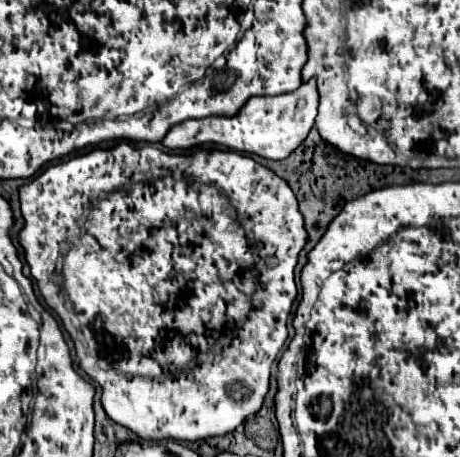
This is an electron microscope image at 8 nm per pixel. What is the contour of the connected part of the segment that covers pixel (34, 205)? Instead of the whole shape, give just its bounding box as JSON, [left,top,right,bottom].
[19,142,307,440]

